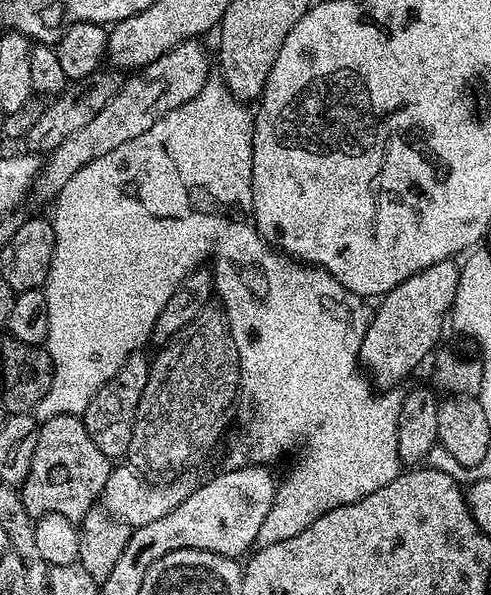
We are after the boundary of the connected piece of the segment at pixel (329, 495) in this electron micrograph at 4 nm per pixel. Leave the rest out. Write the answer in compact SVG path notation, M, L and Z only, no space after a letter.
M209 79L193 100L170 110L170 114L154 122L154 126L150 126L146 134L138 134L138 138L130 142L122 142L118 150L110 150L110 154L102 154L102 158L94 158L94 162L82 166L82 170L78 170L78 174L74 174L74 178L70 178L70 182L62 186L62 190L56 195L54 201L56 209L50 213L54 230L54 254L48 278L42 285L50 314L46 349L52 360L52 385L45 397L38 402L34 415L37 421L43 422L55 416L80 416L84 413L89 400L94 394L98 394L98 390L107 380L114 378L114 374L120 369L124 359L131 356L133 352L143 349L144 343L146 345L149 343L154 322L158 314L162 314L162 306L166 306L170 294L174 294L176 287L187 278L193 268L201 267L205 263L204 259L211 252L217 251L212 264L210 263L214 292L218 300L220 296L219 303L228 315L228 325L232 331L234 346L238 350L242 396L252 403L252 413L249 414L244 429L237 434L236 441L232 444L232 452L236 457L230 461L231 467L244 468L247 464L268 466L273 463L271 460L278 459L283 452L290 451L295 444L301 444L304 447L300 461L289 470L288 477L279 485L276 501L272 504L270 514L266 514L266 522L262 522L262 528L258 530L257 541L265 545L286 538L294 538L294 534L306 530L306 526L315 522L317 516L326 514L330 509L343 504L358 502L366 498L366 494L374 494L374 490L382 490L386 482L394 482L394 478L402 471L398 458L398 434L396 433L396 419L400 413L402 396L396 390L388 390L383 394L378 394L382 396L375 396L372 393L374 388L369 377L362 371L360 347L370 319L369 301L363 296L354 294L346 286L342 286L342 282L335 280L323 268L305 266L277 250L261 236L251 219L235 220L232 217L247 217L252 211L252 135L256 126L253 109L248 108L251 107L245 101L236 99L230 89L219 79Z

